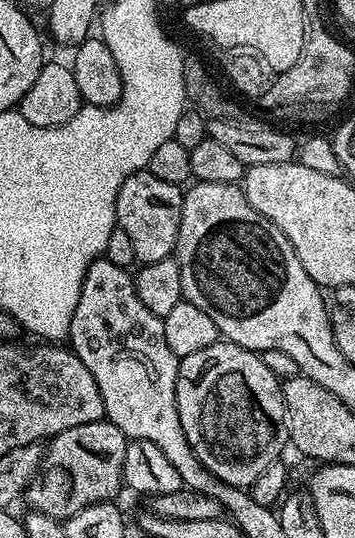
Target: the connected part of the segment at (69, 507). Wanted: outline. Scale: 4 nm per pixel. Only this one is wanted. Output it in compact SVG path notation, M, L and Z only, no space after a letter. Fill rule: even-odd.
M108 420L99 422L88 422L79 424L57 435L48 443L47 453L43 458L43 465L40 467L39 476L34 477L29 483L23 498L29 501L34 511L39 514L46 514L58 520L73 520L78 517L80 510L85 510L88 506L96 507L104 503L117 489L122 489L123 475L125 472L125 448L127 439L125 433Z

